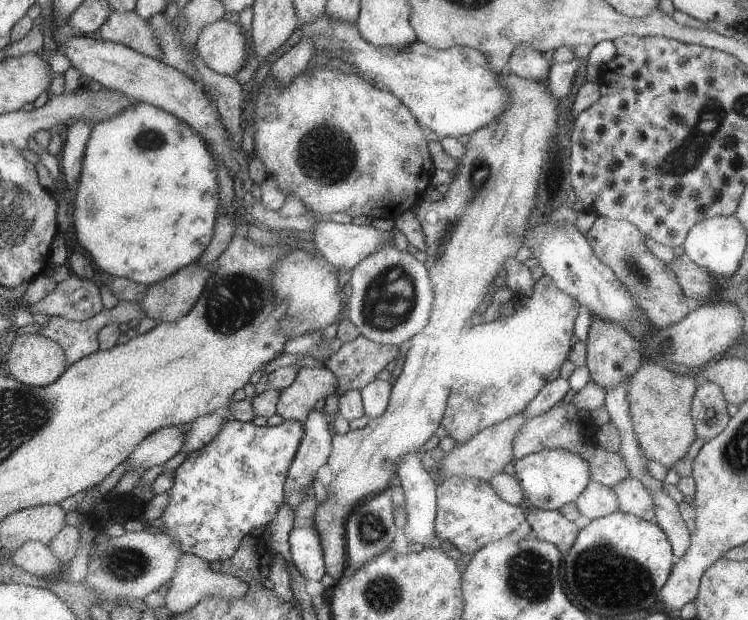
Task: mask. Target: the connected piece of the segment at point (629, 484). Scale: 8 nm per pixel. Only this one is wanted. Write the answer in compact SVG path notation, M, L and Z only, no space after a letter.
M630 478L622 480L613 489L621 502L620 511L642 520L653 521L656 515L654 498L652 498L652 494L646 490L646 486L642 482Z

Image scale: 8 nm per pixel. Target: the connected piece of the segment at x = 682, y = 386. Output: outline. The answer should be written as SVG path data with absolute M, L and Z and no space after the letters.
M645 359L630 377L628 402L632 428L644 456L649 461L658 461L672 469L678 460L684 458L697 439L697 426L692 412L692 396L696 390L694 378L674 374L671 367L659 365Z

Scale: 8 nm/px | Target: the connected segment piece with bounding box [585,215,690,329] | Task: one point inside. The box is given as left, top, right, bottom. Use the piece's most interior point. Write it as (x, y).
(620, 245)

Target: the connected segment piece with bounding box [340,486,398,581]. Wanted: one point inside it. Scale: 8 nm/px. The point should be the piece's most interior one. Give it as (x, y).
(371, 527)

